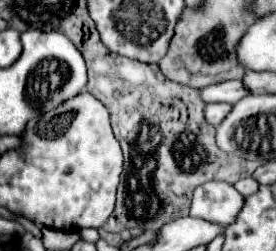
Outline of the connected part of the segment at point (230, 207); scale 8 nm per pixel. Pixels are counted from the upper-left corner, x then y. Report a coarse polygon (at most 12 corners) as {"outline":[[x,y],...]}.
{"outline":[[207,181],[193,193],[191,215],[227,227],[243,195]]}

